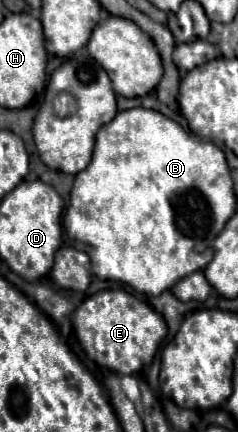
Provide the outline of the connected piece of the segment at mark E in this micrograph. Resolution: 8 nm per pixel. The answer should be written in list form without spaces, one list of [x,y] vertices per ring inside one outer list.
[[[99,291],[87,297],[71,315],[71,325],[85,353],[101,367],[119,375],[133,375],[151,365],[155,351],[167,335],[165,319],[147,303],[127,291]]]

